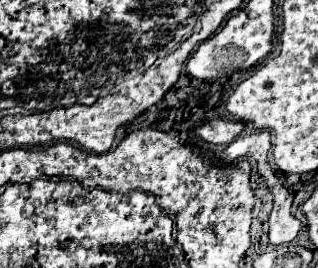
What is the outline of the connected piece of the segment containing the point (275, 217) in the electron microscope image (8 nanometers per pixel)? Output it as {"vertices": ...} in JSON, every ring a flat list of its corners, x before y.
{"vertices":[[283,185,271,187,273,211,269,215,269,243,283,245,297,237,301,223,291,215,291,193]]}

